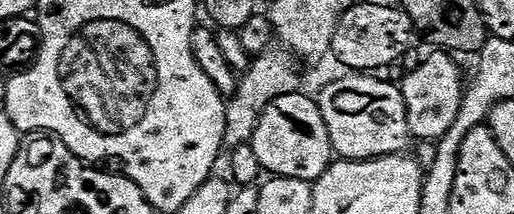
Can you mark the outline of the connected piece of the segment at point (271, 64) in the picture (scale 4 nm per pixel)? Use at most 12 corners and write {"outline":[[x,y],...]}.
{"outline":[[266,50],[225,105],[224,147],[250,143],[275,98],[302,87],[285,52]]}

